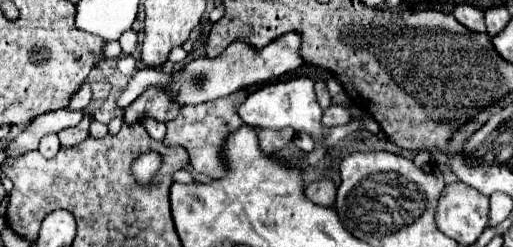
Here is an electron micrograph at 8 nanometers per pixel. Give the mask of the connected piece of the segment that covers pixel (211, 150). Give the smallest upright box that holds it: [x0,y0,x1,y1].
[164,91,246,179]

